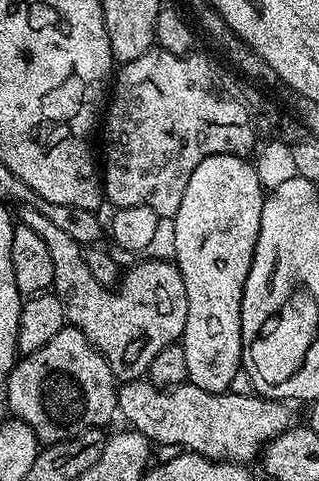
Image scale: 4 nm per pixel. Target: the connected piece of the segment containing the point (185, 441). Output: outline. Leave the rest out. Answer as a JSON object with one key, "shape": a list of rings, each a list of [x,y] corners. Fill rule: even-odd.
{"shape":[[[147,379],[129,380],[119,385],[116,394],[116,406],[119,415],[129,420],[131,427],[147,436],[149,441],[160,444],[173,444],[173,449],[196,452],[199,456],[209,456],[211,460],[227,460],[229,462],[249,462],[261,455],[265,447],[278,434],[282,434],[293,423],[292,412],[282,400],[266,400],[259,394],[247,396],[244,392],[229,390],[227,392],[211,392],[202,390],[190,383],[175,386],[157,386]]]}

